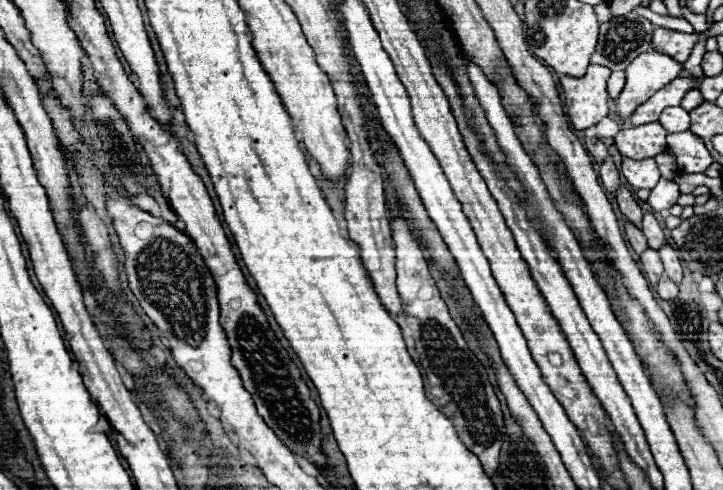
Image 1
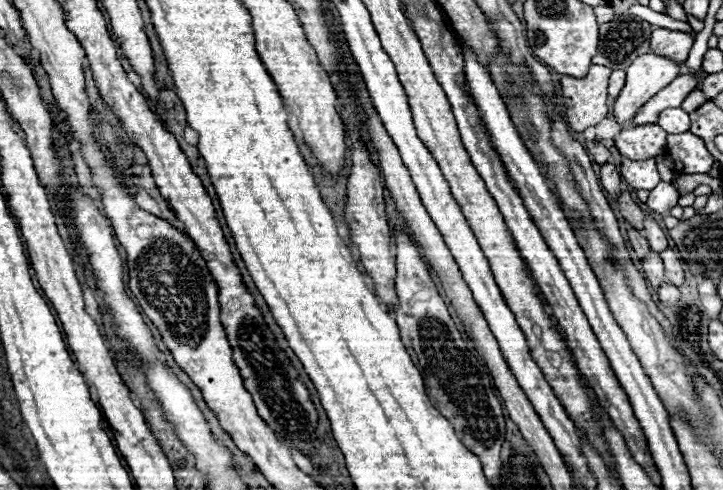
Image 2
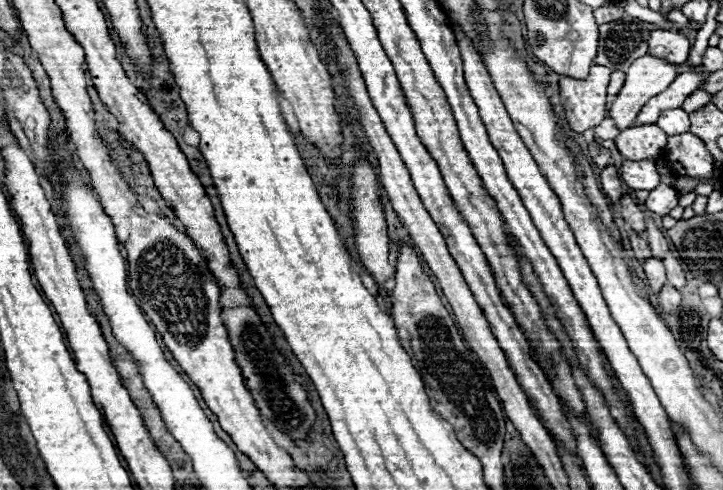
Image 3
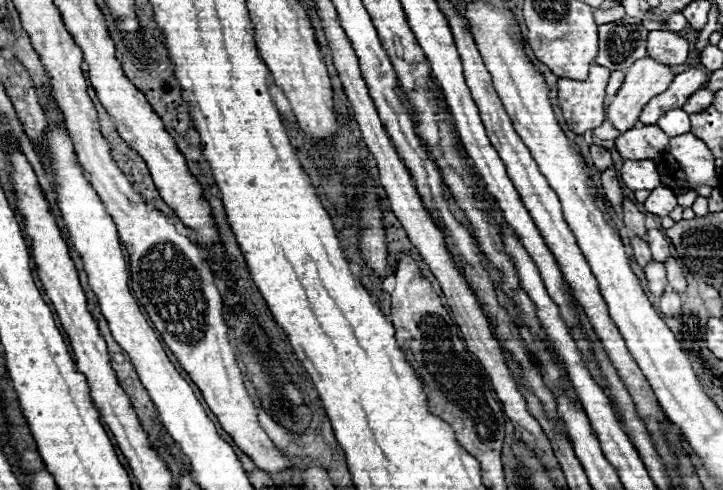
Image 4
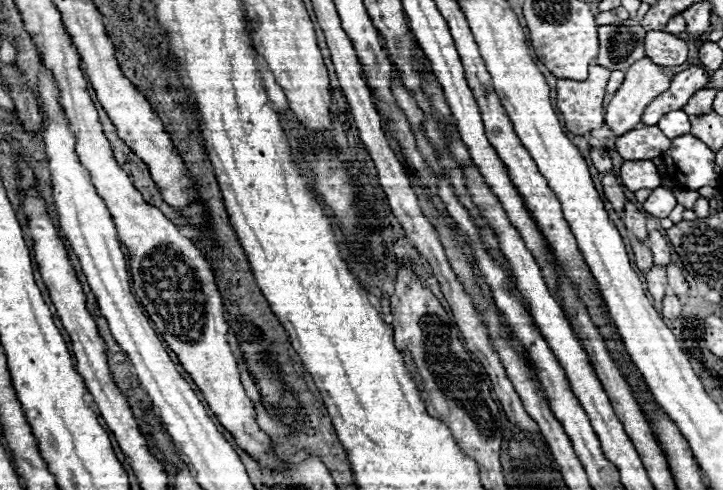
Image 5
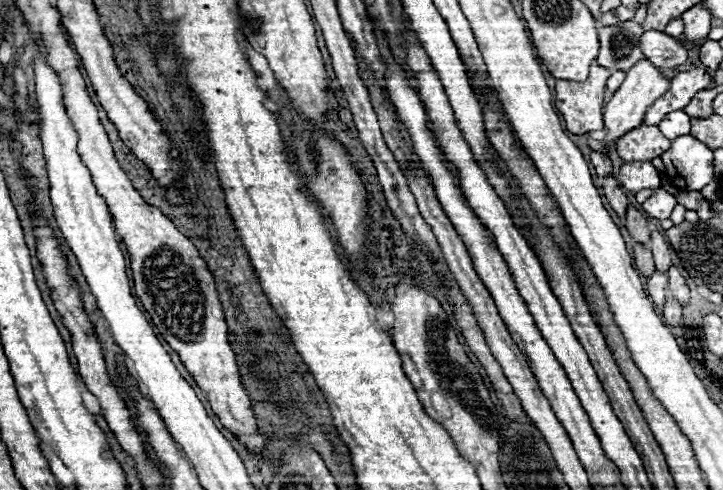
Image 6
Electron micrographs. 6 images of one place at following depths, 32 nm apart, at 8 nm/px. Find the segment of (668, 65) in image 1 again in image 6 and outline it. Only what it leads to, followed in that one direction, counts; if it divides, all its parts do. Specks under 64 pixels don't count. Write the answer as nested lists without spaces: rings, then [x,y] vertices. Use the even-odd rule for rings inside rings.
[[[640,60],[636,62],[628,74],[626,80],[622,82],[622,86],[614,92],[612,100],[606,104],[604,108],[604,128],[608,130],[604,142],[614,142],[620,136],[624,136],[626,132],[634,130],[636,126],[640,126],[644,122],[644,116],[648,112],[648,108],[668,90],[668,78],[664,78],[660,74],[660,68],[656,68],[650,60]]]

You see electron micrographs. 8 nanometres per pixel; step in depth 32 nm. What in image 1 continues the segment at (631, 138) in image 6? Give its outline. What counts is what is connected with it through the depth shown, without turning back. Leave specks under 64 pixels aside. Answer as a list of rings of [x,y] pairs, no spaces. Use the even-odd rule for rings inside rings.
[[[650,122],[650,124],[620,130],[614,136],[614,140],[622,156],[642,160],[662,154],[666,150],[666,136],[668,132],[658,122]]]

